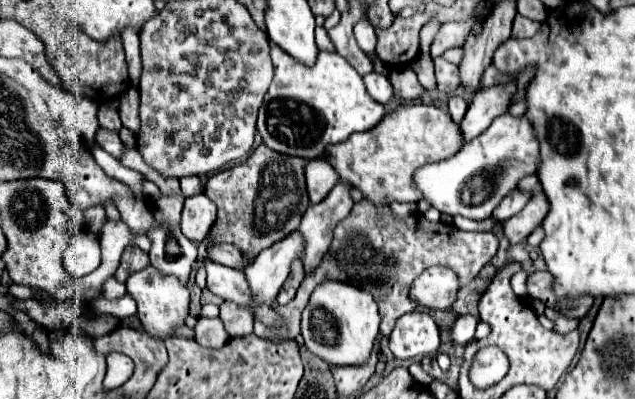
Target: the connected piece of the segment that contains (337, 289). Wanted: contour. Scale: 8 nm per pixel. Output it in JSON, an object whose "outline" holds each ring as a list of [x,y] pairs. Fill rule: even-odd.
{"outline":[[[324,279],[314,289],[306,309],[302,311],[304,345],[314,355],[334,365],[352,365],[366,361],[368,353],[372,351],[374,339],[378,337],[378,325],[380,315],[372,293],[338,279]]]}

